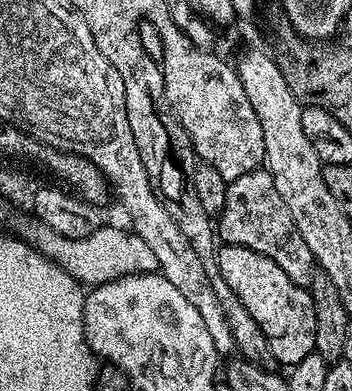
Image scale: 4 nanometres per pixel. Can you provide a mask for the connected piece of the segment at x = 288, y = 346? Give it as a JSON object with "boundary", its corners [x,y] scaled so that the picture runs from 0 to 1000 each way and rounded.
{"boundary":[[[628,624],[614,639],[611,696],[642,714],[653,744],[665,744],[699,795],[722,806],[722,826],[744,836],[787,926],[827,939],[895,895],[886,757],[866,731],[835,724],[835,714],[824,714],[778,662],[733,642],[710,642],[710,632]]]}

